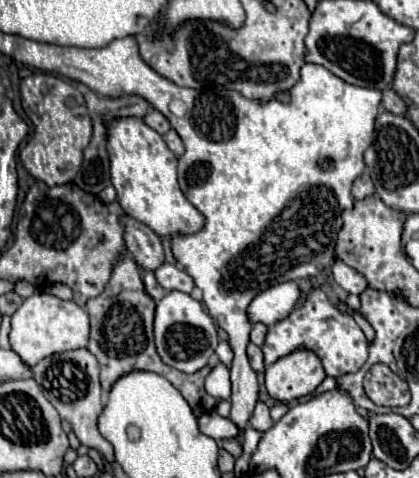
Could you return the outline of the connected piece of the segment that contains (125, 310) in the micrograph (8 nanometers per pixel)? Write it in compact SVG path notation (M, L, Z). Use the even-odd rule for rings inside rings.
M124 254L120 262L114 266L114 274L110 282L106 284L104 292L96 298L90 298L86 304L86 310L90 314L90 342L88 350L96 356L100 364L100 382L102 390L108 392L114 380L118 380L122 374L130 370L150 370L160 376L164 376L180 394L186 398L190 404L192 412L196 416L202 416L206 412L212 412L218 404L216 398L212 398L204 390L204 378L212 370L210 366L194 372L194 374L184 374L180 370L174 370L166 366L160 356L156 354L154 348L154 338L152 338L152 322L154 322L154 300L144 292L144 284L140 278L140 268L136 262Z

